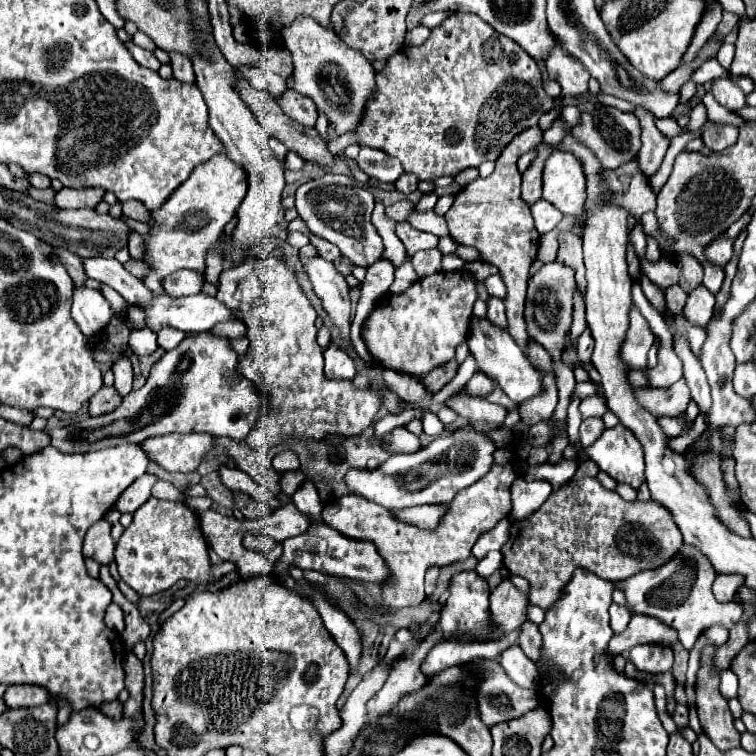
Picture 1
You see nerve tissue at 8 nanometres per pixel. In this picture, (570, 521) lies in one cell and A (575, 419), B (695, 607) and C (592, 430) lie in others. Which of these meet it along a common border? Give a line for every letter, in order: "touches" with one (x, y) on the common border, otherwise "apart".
A: apart
B: touches (655, 567)
C: apart

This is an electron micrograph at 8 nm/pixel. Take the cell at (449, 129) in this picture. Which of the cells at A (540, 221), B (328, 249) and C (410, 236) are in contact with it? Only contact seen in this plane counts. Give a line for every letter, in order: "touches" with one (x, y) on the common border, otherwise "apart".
A: apart
B: apart
C: apart

